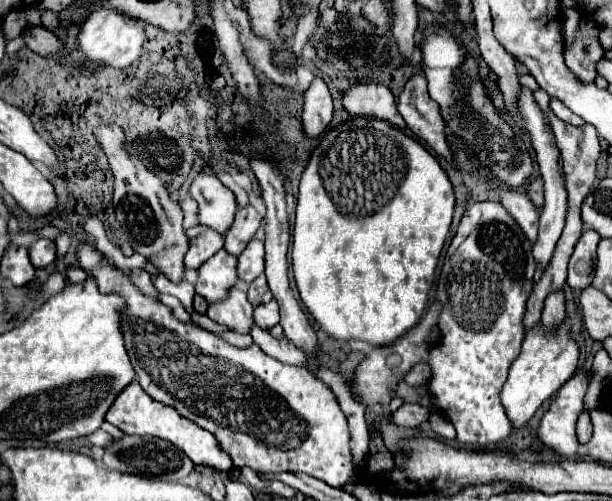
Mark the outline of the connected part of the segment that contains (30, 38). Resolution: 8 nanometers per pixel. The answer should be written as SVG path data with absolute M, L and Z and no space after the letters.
M29 26L21 38L33 52L41 56L51 56L63 46L63 42L53 32L45 30L43 26Z

